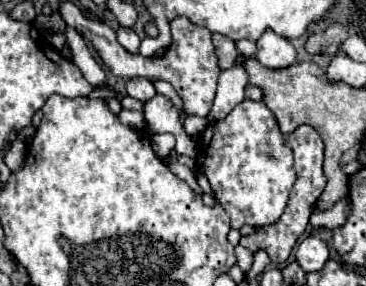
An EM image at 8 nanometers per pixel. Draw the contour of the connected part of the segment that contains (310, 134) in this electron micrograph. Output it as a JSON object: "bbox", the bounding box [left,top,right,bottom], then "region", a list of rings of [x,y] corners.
{"bbox":[241,127,325,263],"region":[[[298,127],[287,137],[287,145],[293,149],[293,157],[295,157],[295,171],[297,171],[297,183],[291,189],[291,197],[289,203],[285,207],[285,213],[281,215],[281,219],[269,227],[259,227],[255,235],[247,235],[241,237],[241,245],[257,251],[257,249],[265,249],[271,257],[273,263],[283,263],[293,245],[297,243],[297,237],[305,231],[305,227],[309,225],[309,215],[313,213],[313,205],[319,199],[319,195],[325,189],[325,175],[323,175],[323,139],[321,135],[313,129],[313,127]]]}

